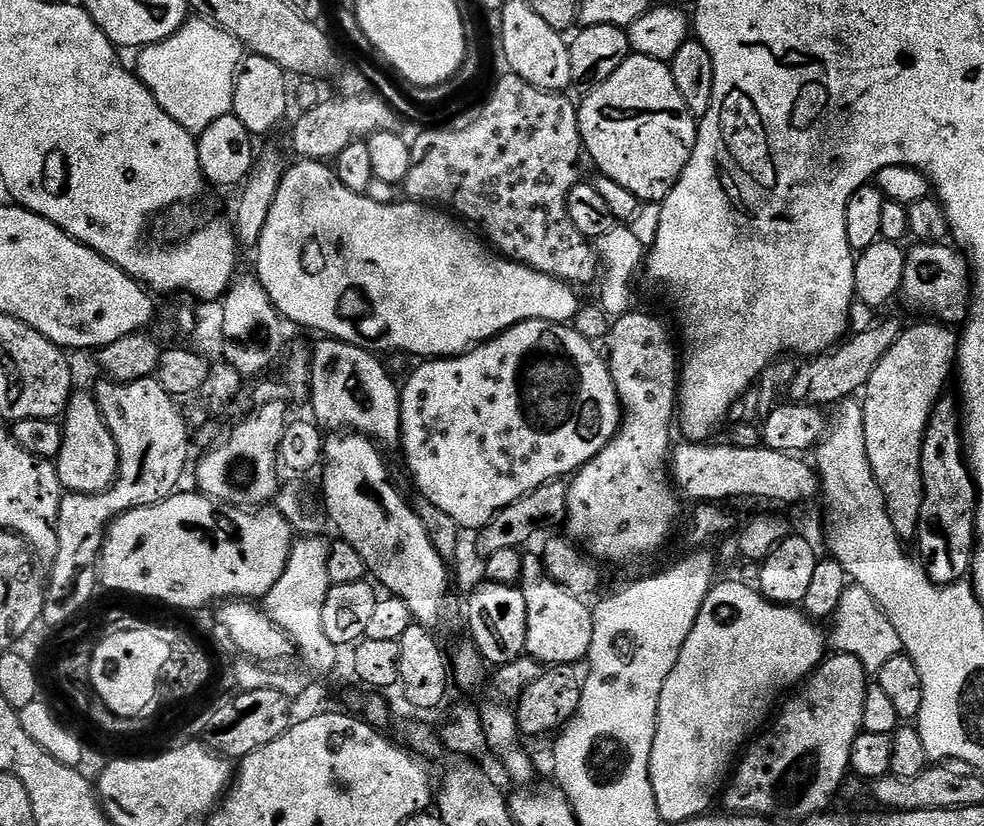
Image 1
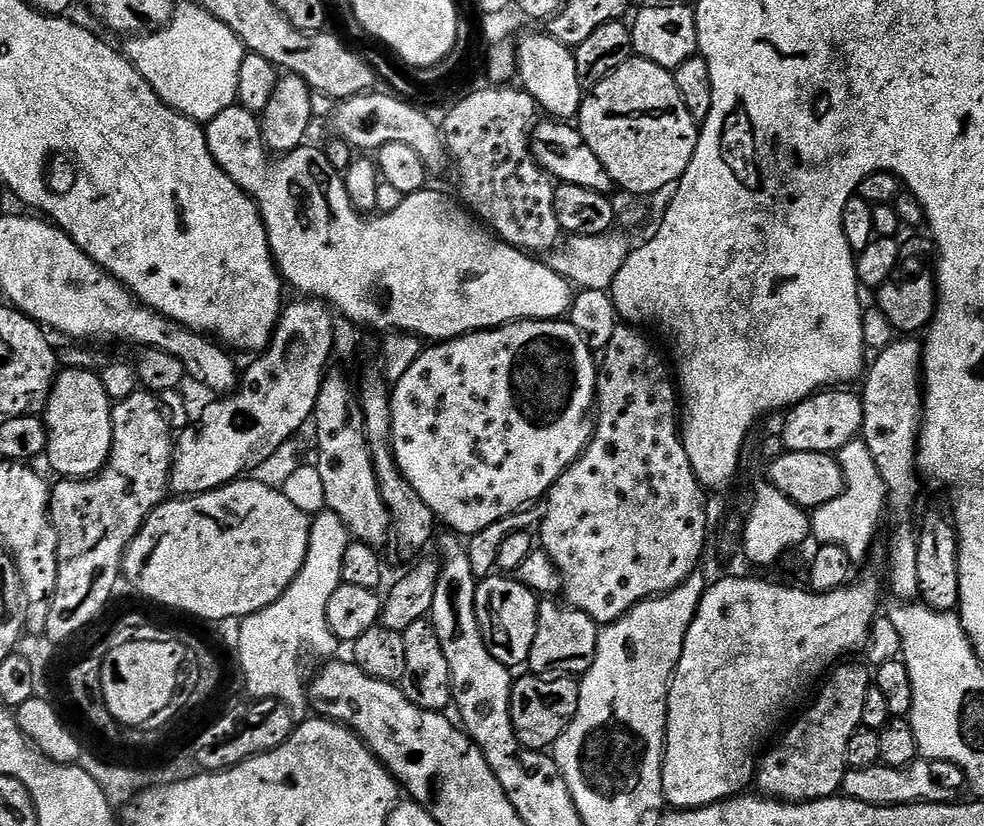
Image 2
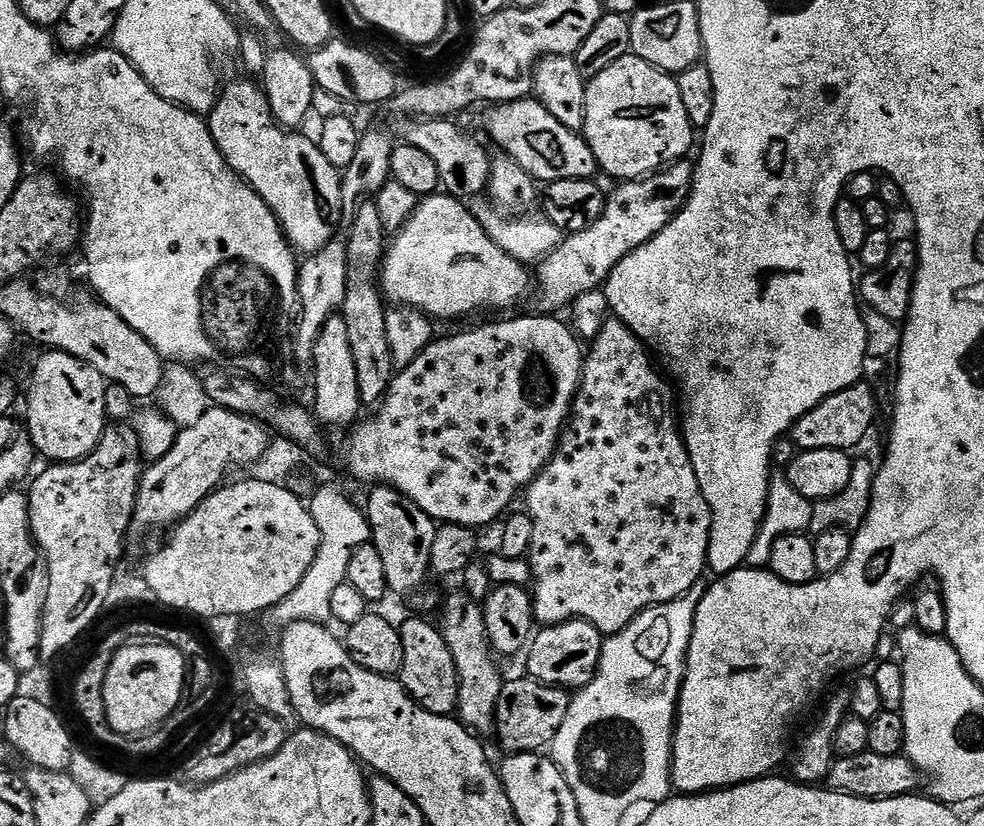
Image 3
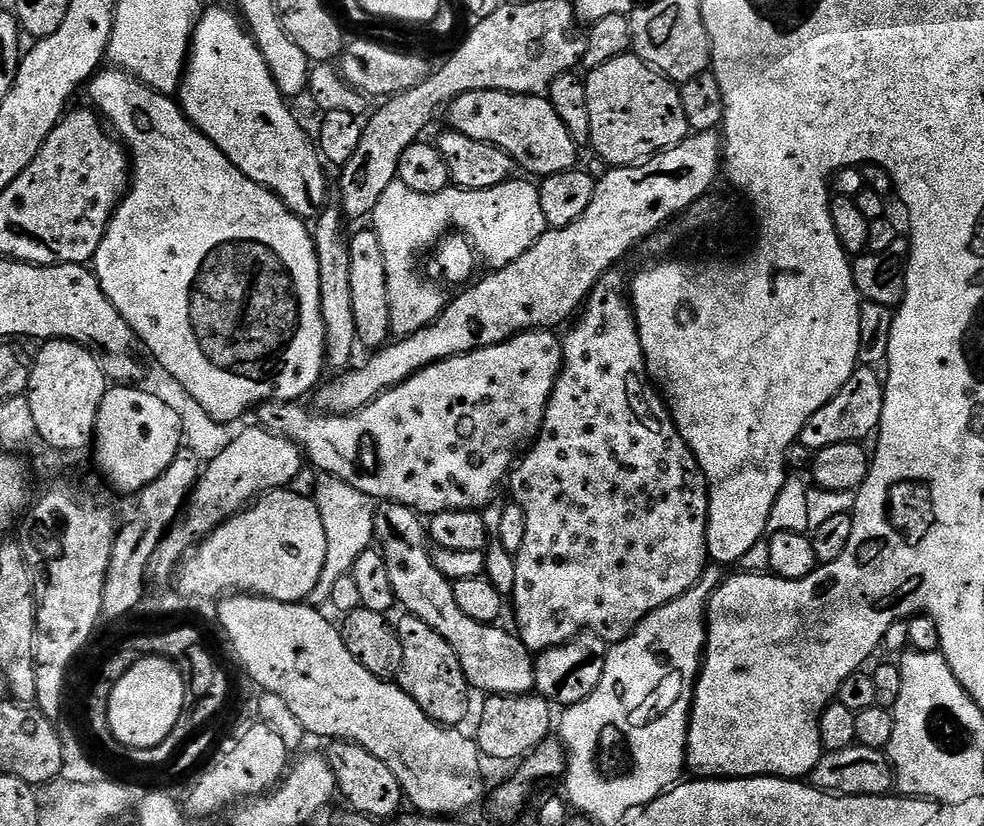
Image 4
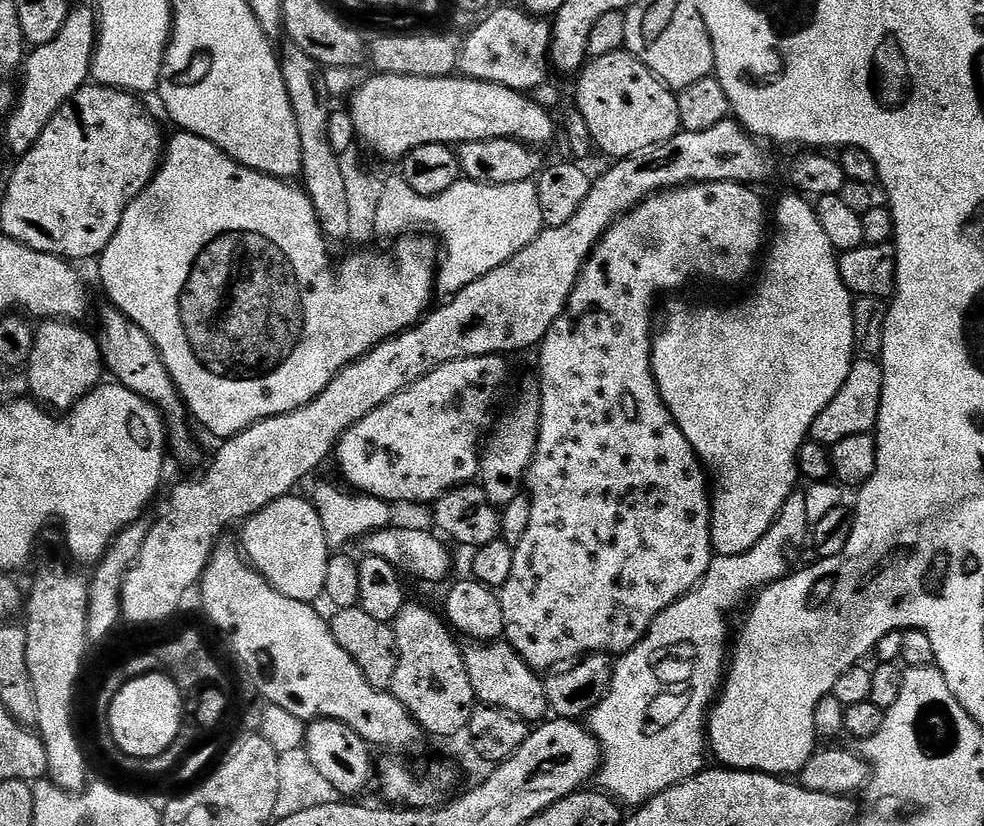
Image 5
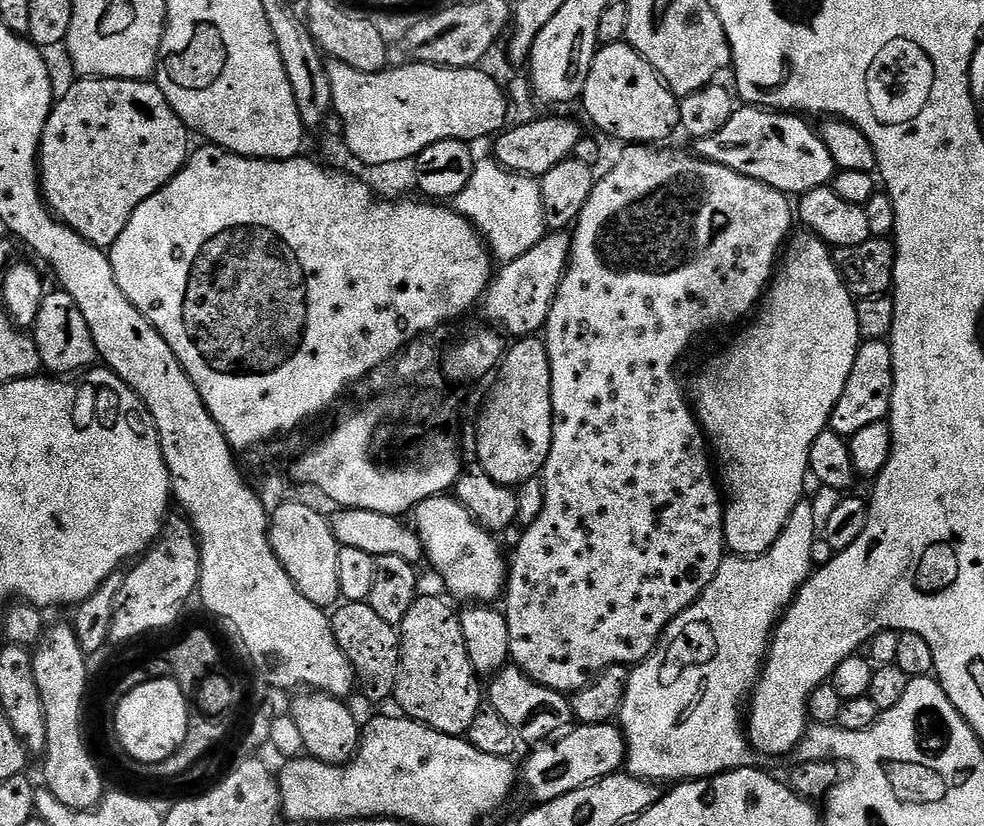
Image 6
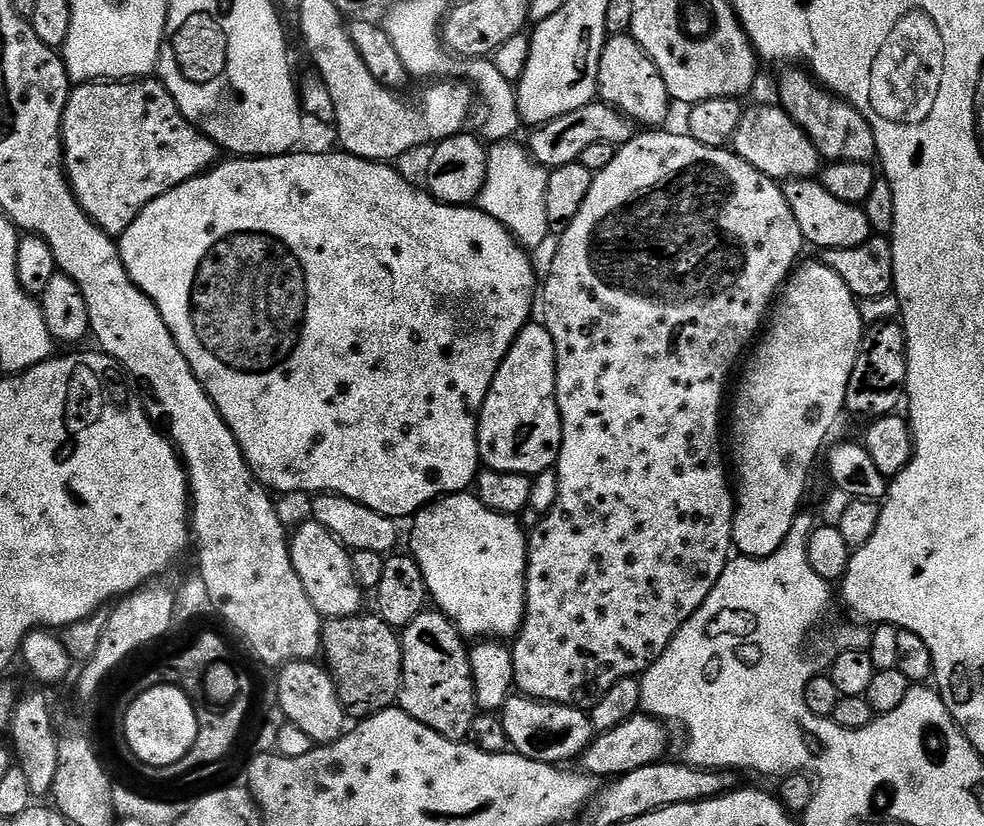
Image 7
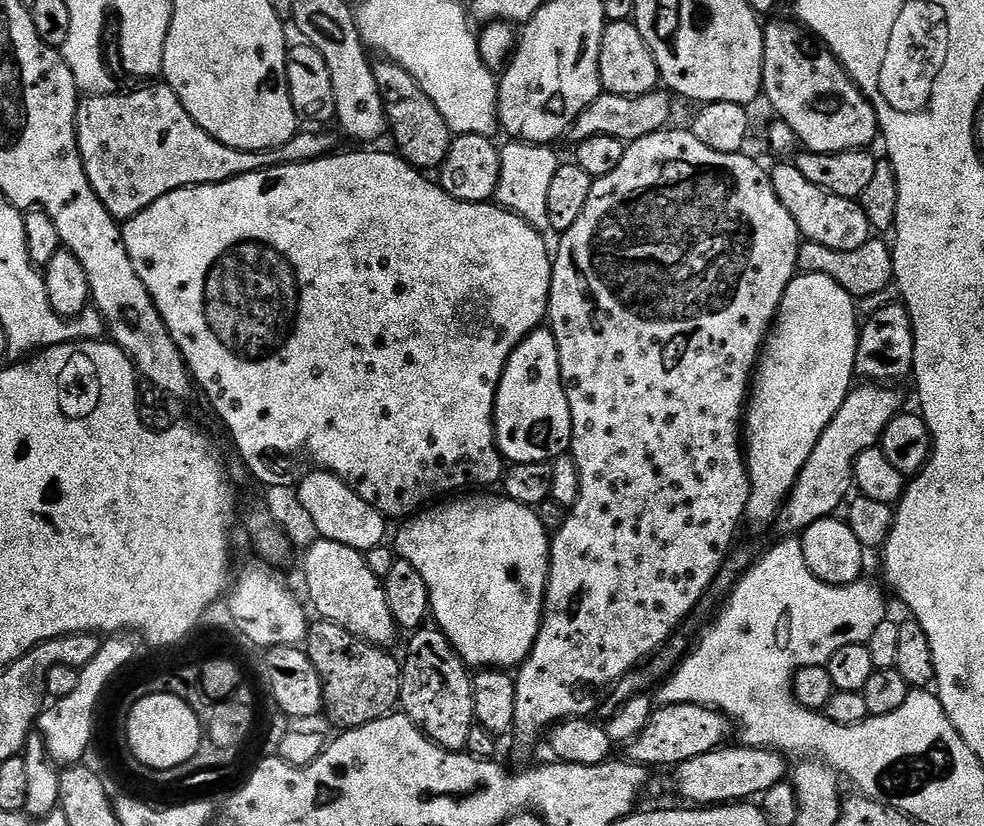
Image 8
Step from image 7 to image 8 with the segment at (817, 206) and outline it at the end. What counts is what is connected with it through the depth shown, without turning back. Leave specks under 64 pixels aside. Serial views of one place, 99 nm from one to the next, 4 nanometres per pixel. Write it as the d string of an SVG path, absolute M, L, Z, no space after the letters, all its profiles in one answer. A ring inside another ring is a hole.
M776 163L780 164L771 165L770 168L774 194L778 194L778 202L786 206L790 218L794 218L805 241L830 246L830 250L858 250L873 235L870 222L866 222L866 214L859 202L814 186L814 182L810 182L810 178L806 178L806 174L802 174L795 163Z

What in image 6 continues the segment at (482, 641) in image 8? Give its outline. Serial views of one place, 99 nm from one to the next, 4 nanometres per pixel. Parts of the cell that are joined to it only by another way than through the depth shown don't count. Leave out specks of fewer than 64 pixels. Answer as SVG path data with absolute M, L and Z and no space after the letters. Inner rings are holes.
M451 495L423 500L416 509L414 530L420 536L427 563L432 563L440 580L460 600L488 606L501 599L508 582L509 561L495 535L487 532Z

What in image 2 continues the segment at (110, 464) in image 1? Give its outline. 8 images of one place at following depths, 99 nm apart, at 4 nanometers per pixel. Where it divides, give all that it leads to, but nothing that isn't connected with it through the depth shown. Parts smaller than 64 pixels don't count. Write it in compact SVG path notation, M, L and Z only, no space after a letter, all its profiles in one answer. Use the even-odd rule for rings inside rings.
M65 368L57 375L42 413L48 428L46 461L57 477L82 480L103 470L112 449L113 403L95 371Z

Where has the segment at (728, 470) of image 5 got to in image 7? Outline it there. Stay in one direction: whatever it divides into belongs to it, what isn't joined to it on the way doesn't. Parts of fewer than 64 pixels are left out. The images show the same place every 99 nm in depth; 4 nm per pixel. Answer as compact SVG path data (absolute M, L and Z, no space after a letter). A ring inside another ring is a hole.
M823 262L816 264L801 263L799 267L793 271L788 277L782 291L779 293L778 299L775 301L774 307L770 312L770 319L767 321L766 327L762 332L762 339L755 345L754 351L747 357L746 363L743 365L742 371L739 373L740 385L735 385L734 396L736 392L736 401L731 401L730 416L732 412L732 448L730 444L730 464L734 469L735 492L734 499L736 501L736 513L732 519L732 543L739 555L748 556L752 559L768 557L774 553L777 548L783 544L793 520L800 512L800 502L804 496L806 486L808 484L808 476L810 468L813 466L818 452L825 442L830 430L833 428L840 414L843 415L844 404L846 398L846 387L849 385L850 374L857 362L857 354L863 340L864 325L861 322L861 314L857 297L846 286L842 278L827 268Z

